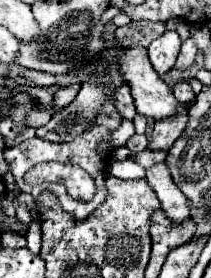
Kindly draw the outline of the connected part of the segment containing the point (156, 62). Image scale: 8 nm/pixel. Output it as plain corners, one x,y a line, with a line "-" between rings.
166,30
160,38
156,38
148,46
148,58
158,74
164,74
174,66
180,46
182,46
182,38
178,36
178,32
170,32
170,30

